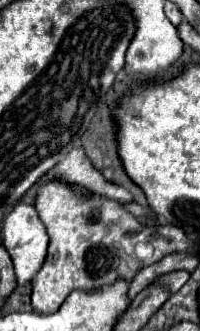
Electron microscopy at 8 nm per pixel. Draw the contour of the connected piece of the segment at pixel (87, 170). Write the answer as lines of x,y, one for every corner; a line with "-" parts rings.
82,145
72,149
56,167
52,168
45,174
39,182
29,189
29,196
32,201
35,200
37,190
40,186
52,181
53,179
60,179
60,181
72,181
72,183
82,183
84,187
90,187
90,191
104,195
108,199
116,199
120,203
128,203
132,201
132,195
114,183
108,183
90,163
88,155
84,153

